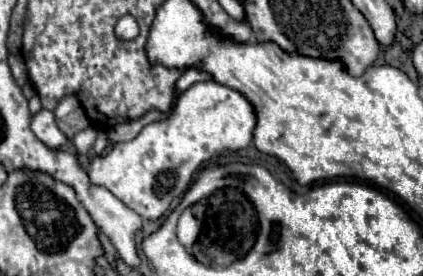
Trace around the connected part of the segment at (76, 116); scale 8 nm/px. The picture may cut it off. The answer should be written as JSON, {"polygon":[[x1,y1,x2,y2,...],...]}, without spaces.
{"polygon":[[63,100,55,110,55,120,57,120,59,128,67,134,67,138,73,138,77,132,89,128,89,120,87,120,85,112,81,108,71,110,71,102,67,102,67,106,65,106]]}

